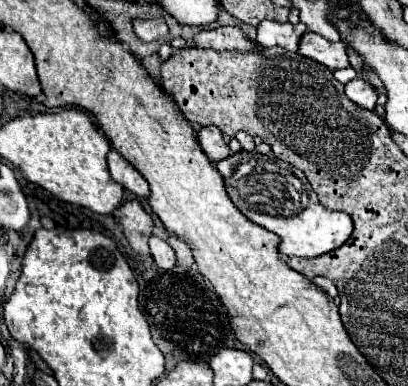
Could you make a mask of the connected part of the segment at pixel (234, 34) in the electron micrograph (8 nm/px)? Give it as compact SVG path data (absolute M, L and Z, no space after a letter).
M220 27L214 31L200 31L196 35L196 47L226 49L226 51L254 51L256 45L244 37L238 27Z

